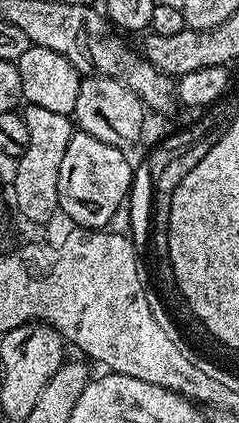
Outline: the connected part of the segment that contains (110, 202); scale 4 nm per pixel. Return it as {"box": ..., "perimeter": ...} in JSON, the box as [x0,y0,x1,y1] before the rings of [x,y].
{"box":[57,134,133,229],"perimeter":[[[72,134],[57,181],[59,211],[75,222],[72,224],[83,229],[106,228],[117,209],[128,202],[133,163],[123,155],[126,154],[122,147],[105,145],[105,141],[97,141],[92,135]]]}

